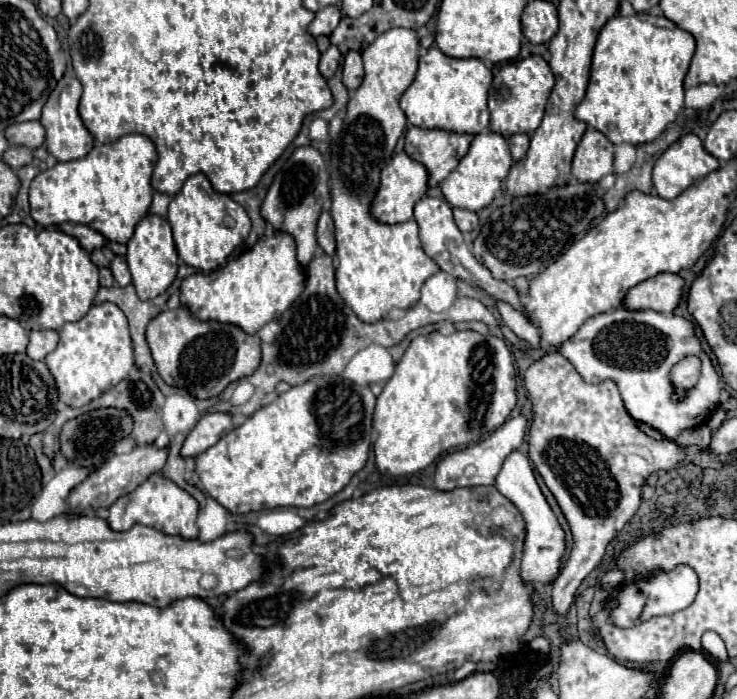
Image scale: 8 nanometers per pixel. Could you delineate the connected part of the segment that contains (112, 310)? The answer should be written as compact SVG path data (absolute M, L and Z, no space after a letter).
M95 304L77 322L69 322L59 330L59 346L47 354L47 368L51 370L59 400L67 406L81 408L99 398L105 390L117 386L133 368L133 344L125 314L115 304Z

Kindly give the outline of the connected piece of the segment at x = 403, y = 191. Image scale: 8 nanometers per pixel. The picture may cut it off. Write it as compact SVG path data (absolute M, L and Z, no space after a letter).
M405 152L397 154L381 170L379 188L371 202L371 216L381 224L399 224L399 222L411 220L415 202L421 200L427 192L427 180L429 180L429 174L425 172L425 168L421 168L421 164L417 164L415 160L409 160L409 156L405 156Z

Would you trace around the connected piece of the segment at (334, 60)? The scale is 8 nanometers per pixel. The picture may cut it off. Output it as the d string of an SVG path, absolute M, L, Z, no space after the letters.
M329 46L329 50L325 54L321 54L321 62L319 62L319 72L323 74L323 78L331 78L337 68L339 68L339 60L341 60L341 52L337 46Z

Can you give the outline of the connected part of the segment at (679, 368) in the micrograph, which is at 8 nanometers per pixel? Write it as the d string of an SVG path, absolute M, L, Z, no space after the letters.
M687 356L671 368L669 380L671 380L671 386L673 386L673 394L671 394L673 402L683 400L685 394L697 384L699 370L701 370L701 360L697 356Z

